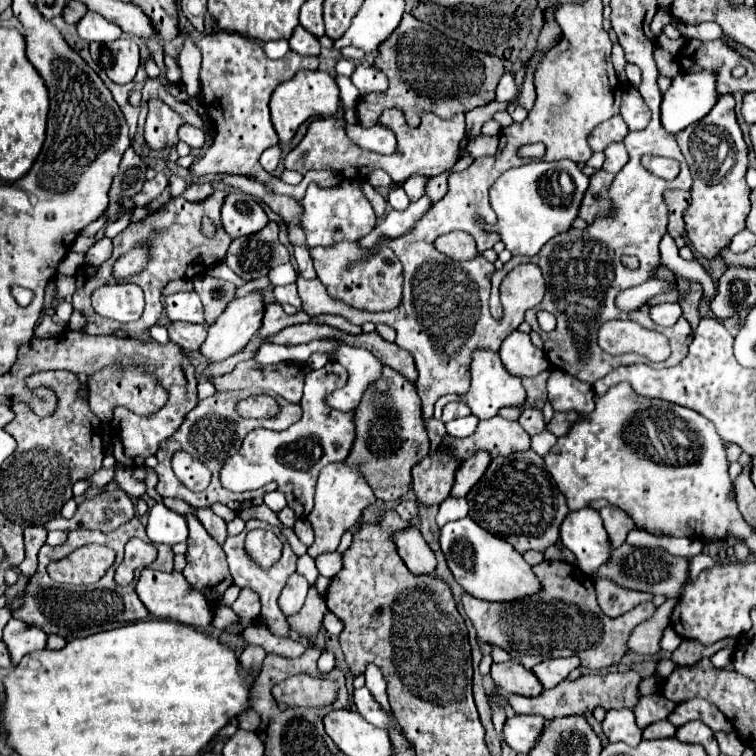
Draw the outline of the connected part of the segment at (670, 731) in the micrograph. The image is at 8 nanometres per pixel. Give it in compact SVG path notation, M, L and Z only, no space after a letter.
M658 720L642 730L644 740L656 740L656 738L672 738L676 732L676 726L672 726L668 720Z

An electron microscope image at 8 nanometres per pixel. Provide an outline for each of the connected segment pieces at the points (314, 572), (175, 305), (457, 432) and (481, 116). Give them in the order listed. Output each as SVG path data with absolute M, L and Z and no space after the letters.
M304 554L304 556L298 558L298 572L308 580L310 586L314 586L316 580L318 580L318 576L320 576L318 574L318 568L314 564L314 558L310 558L308 554Z
M180 292L180 294L170 294L164 300L164 312L166 316L176 322L200 322L204 324L204 312L202 312L202 302L194 292Z
M466 416L466 418L458 418L458 420L452 420L450 424L446 424L446 432L448 436L454 436L454 438L466 438L470 436L478 426L478 418L476 416Z
M488 102L488 104L480 106L480 108L474 108L474 110L466 112L466 136L468 136L468 140L476 138L476 136L480 134L482 124L484 124L486 120L490 120L494 112L506 110L506 106L508 106L506 102L502 102L502 104L500 104L500 102Z

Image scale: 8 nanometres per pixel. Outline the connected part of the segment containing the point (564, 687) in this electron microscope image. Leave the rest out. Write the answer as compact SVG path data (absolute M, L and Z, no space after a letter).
M628 670L628 672L610 672L610 674L586 674L578 680L570 682L564 680L552 690L544 690L540 696L518 696L510 694L506 700L512 706L516 714L538 714L542 718L554 718L554 716L572 716L572 714L584 714L588 710L594 710L596 706L602 706L604 710L612 708L634 708L638 700L638 682L642 678Z

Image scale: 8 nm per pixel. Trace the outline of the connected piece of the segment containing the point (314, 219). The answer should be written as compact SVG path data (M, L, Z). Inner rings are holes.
M342 180L338 186L332 186L332 188L320 188L316 184L310 184L306 190L306 196L300 200L300 206L302 206L302 216L298 224L306 236L308 248L314 248L314 246L328 248L342 240L354 242L366 236L376 226L374 210L370 202L362 196L360 184L356 180Z

